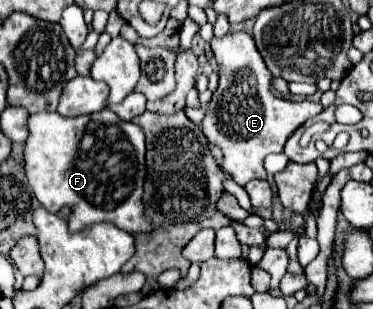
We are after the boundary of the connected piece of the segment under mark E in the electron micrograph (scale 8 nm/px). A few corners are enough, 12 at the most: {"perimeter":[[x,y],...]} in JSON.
{"perimeter":[[244,31],[210,41],[220,83],[202,131],[238,183],[322,111],[270,91]]}

